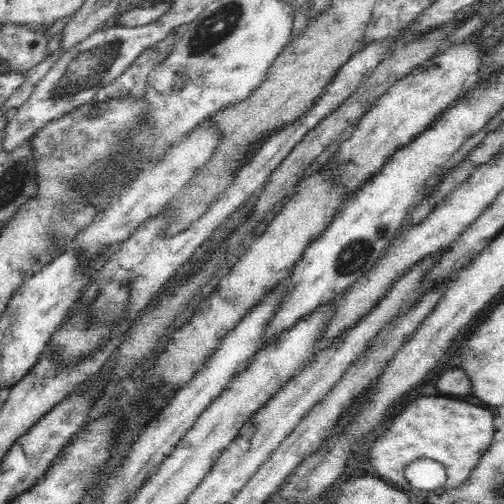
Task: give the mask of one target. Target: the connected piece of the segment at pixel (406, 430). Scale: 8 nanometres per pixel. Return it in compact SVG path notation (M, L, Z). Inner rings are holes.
M422 396L404 406L404 410L396 418L392 418L392 422L388 422L388 430L376 438L368 456L380 478L390 480L399 489L413 493L417 497L427 493L406 482L404 468L416 458L432 458L444 464L444 468L448 470L448 484L431 491L439 496L448 489L460 486L468 478L470 470L478 464L484 450L490 446L496 430L492 418L494 416L490 410L472 406L468 402L440 396Z

